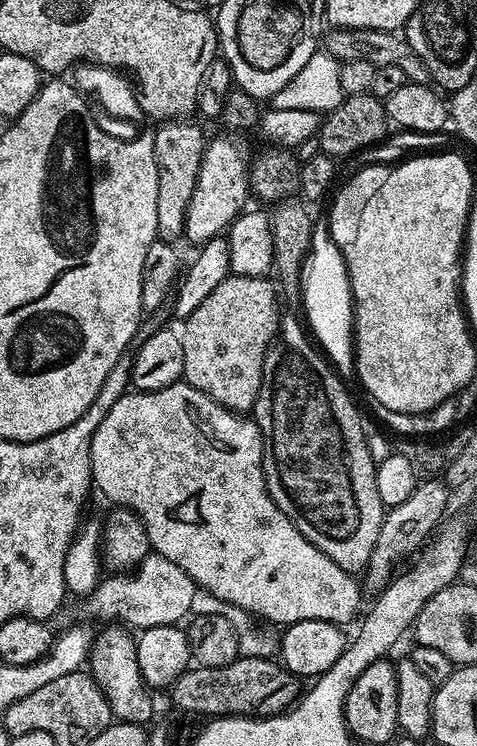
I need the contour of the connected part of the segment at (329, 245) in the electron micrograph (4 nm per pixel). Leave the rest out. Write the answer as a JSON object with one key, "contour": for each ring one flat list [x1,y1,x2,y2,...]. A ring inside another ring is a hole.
{"contour":[[327,217,315,219,312,228,311,250,304,260,301,272,301,301,306,312,306,324,341,379,355,377,355,305,352,302,352,287,349,285,348,267,344,255,332,240,331,224]]}

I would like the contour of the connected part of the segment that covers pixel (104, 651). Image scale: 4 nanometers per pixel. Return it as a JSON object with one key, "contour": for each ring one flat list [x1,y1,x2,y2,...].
{"contour":[[108,626,105,628,108,629,101,636,99,634,91,648,88,659,90,674,103,690,115,719,130,724,147,725,154,714,154,702,138,670,135,639,123,627]]}

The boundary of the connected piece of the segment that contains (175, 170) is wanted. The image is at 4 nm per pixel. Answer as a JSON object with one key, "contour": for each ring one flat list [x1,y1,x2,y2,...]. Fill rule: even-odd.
{"contour":[[188,118,161,123,154,132,154,158,158,166,158,230,157,237,176,242,184,236,186,210,198,182,198,170,206,147,204,132]]}

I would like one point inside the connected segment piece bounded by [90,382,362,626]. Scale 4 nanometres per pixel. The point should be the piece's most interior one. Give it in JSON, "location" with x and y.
{"location":[193,471]}

